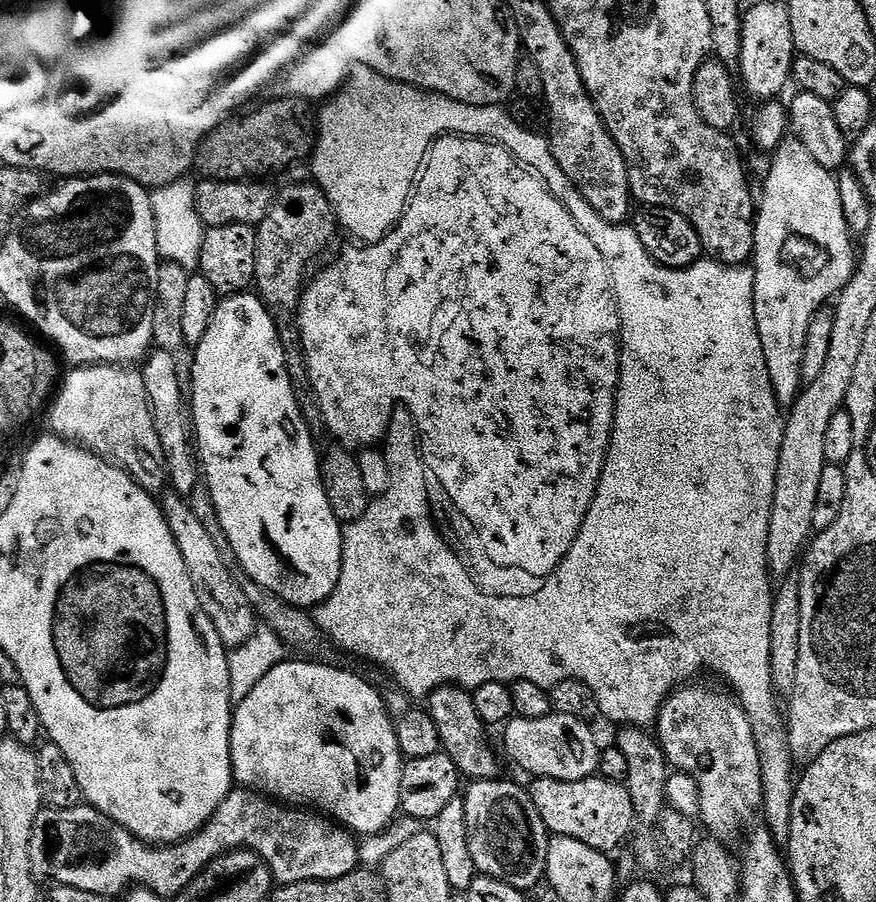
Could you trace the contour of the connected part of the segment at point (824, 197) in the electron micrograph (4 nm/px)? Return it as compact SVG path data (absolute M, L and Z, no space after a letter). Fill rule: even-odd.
M799 138L785 139L775 149L772 169L764 180L764 197L758 200L758 215L754 220L754 283L752 301L754 314L758 322L758 338L762 338L762 354L766 354L768 376L776 391L776 398L781 405L788 406L800 394L802 381L805 379L804 347L810 330L810 322L820 308L829 303L828 295L832 292L832 283L837 280L843 286L852 279L854 271L854 252L848 241L848 220L844 217L844 200L840 197L840 184L833 173L818 163L808 153L808 148ZM823 251L831 251L831 269L822 270Z

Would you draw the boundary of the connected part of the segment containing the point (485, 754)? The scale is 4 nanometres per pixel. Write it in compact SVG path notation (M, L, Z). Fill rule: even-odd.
M445 686L437 688L435 692L431 693L430 700L433 700L433 704L430 704L430 711L434 722L438 726L442 750L454 762L457 773L464 775L465 772L468 778L499 777L501 775L500 764L496 761L495 750L484 741L485 725L482 723L480 715L476 712L476 707L472 701L472 692L460 686Z

